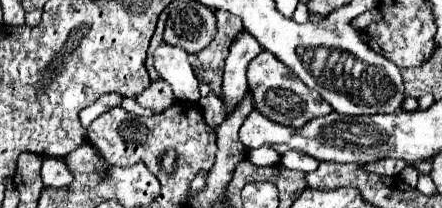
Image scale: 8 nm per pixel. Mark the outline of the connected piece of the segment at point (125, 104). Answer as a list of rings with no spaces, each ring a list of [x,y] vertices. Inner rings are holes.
[[[124,97],[122,103],[120,103],[120,107],[126,109],[128,113],[134,113],[134,115],[154,115],[152,111],[146,111],[144,107],[138,107],[138,103],[134,99],[130,99],[130,97]]]

